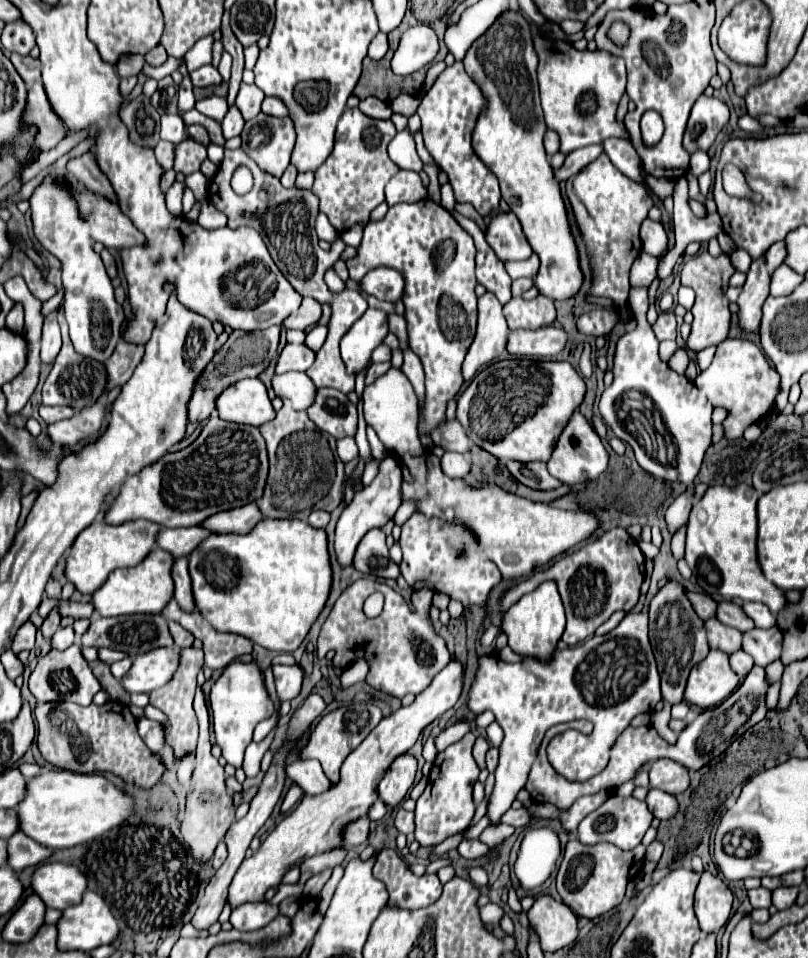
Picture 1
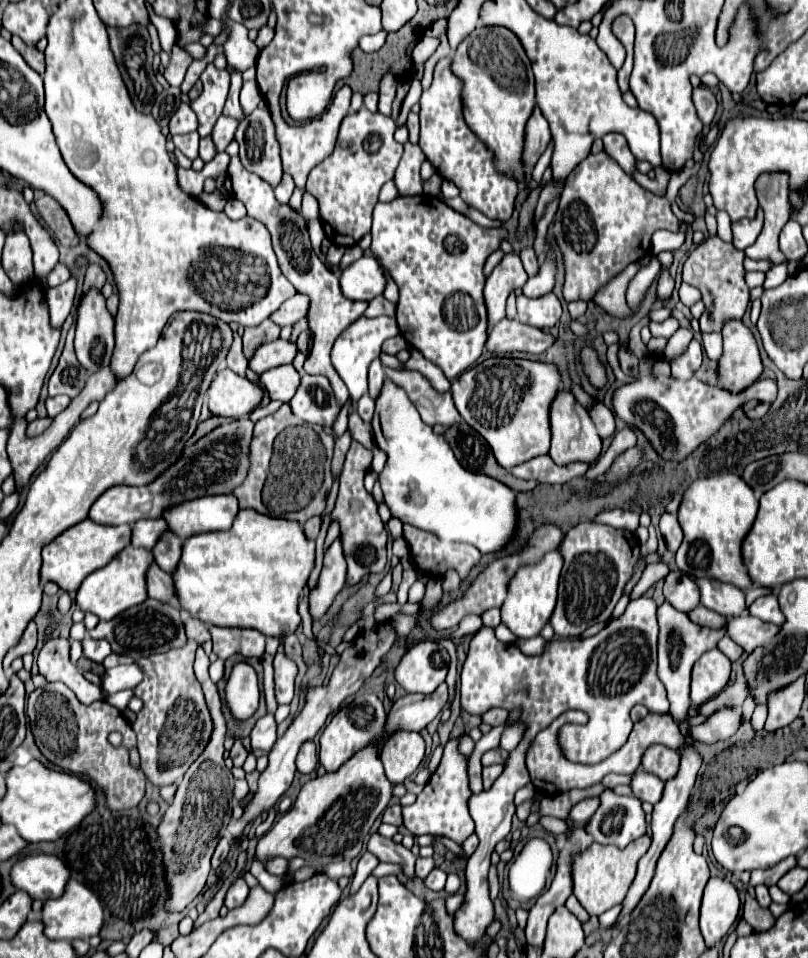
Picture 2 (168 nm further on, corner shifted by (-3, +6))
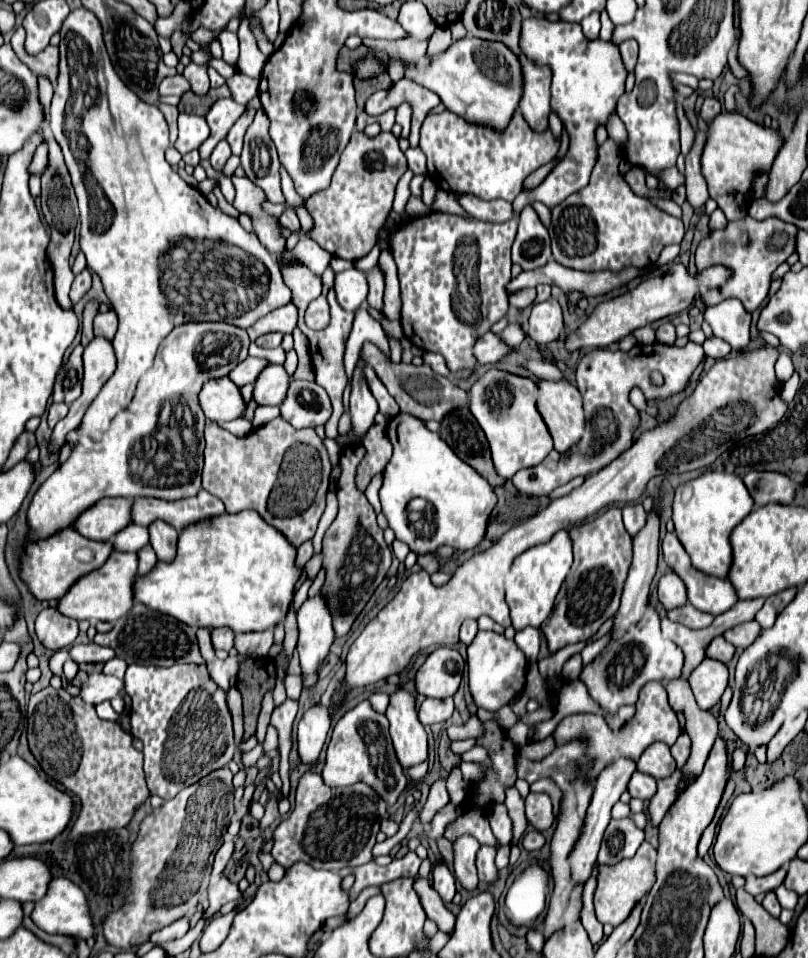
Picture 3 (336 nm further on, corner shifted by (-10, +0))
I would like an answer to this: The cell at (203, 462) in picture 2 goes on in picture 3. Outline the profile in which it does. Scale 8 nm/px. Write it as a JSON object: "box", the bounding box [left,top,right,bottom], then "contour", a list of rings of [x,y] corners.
{"box":[72,498,132,540],"contour":[[[104,498],[98,500],[72,528],[90,540],[110,540],[116,532],[132,524],[132,498]]]}

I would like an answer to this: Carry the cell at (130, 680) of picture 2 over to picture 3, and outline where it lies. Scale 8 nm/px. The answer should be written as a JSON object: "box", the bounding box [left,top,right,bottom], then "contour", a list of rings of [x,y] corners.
{"box":[80,674,124,704],"contour":[[[90,674],[82,686],[80,698],[88,704],[100,704],[104,700],[112,700],[124,692],[124,680],[106,674]]]}

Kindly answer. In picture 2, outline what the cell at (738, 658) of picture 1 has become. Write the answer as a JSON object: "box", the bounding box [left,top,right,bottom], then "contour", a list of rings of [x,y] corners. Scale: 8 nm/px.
{"box":[717,634,743,662],"contour":[[[727,634],[717,642],[717,648],[719,648],[731,662],[735,662],[735,660],[739,660],[739,658],[743,656],[743,648],[741,648],[739,644],[735,644]]]}

